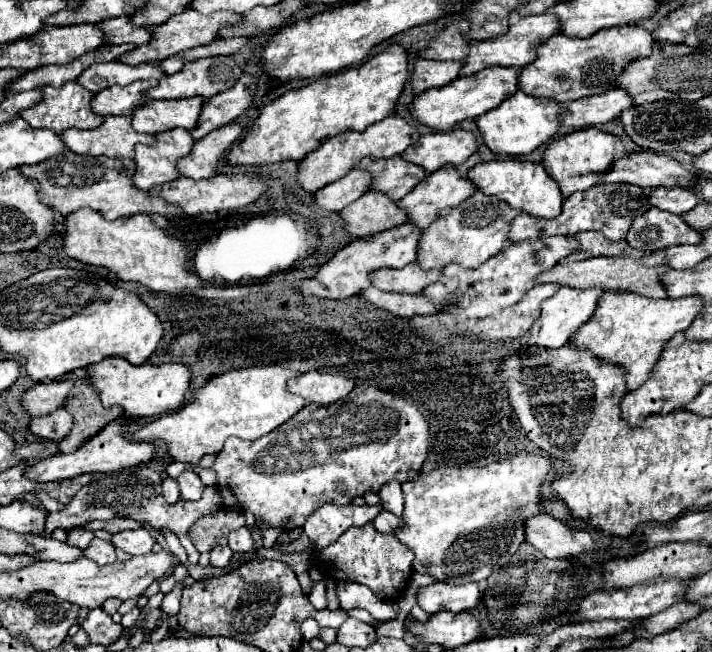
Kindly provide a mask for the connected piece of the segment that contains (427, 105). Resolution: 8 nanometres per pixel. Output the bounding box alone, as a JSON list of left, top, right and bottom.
[407,66,521,132]

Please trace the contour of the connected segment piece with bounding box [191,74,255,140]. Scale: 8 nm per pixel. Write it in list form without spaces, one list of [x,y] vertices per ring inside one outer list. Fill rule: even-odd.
[[[243,74],[239,82],[235,82],[229,90],[205,98],[203,110],[199,114],[199,122],[195,130],[191,130],[191,136],[199,140],[207,136],[211,130],[231,124],[239,114],[243,114],[251,106],[253,92],[255,92],[255,78]]]

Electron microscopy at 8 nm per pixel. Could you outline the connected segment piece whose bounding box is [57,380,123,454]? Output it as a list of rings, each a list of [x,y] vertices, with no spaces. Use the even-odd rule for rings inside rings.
[[[75,380],[75,386],[69,390],[63,402],[63,408],[73,416],[71,432],[57,444],[59,452],[63,454],[75,452],[83,442],[103,430],[103,426],[123,414],[119,406],[103,408],[103,404],[99,402],[99,394],[95,394],[95,388],[85,380]]]

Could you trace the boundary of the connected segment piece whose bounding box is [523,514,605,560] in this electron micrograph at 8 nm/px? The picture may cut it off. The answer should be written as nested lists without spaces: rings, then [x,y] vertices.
[[[537,514],[523,520],[525,542],[537,548],[547,558],[575,558],[581,554],[605,554],[593,548],[593,538],[589,532],[571,530],[563,522],[551,518],[549,514]]]

